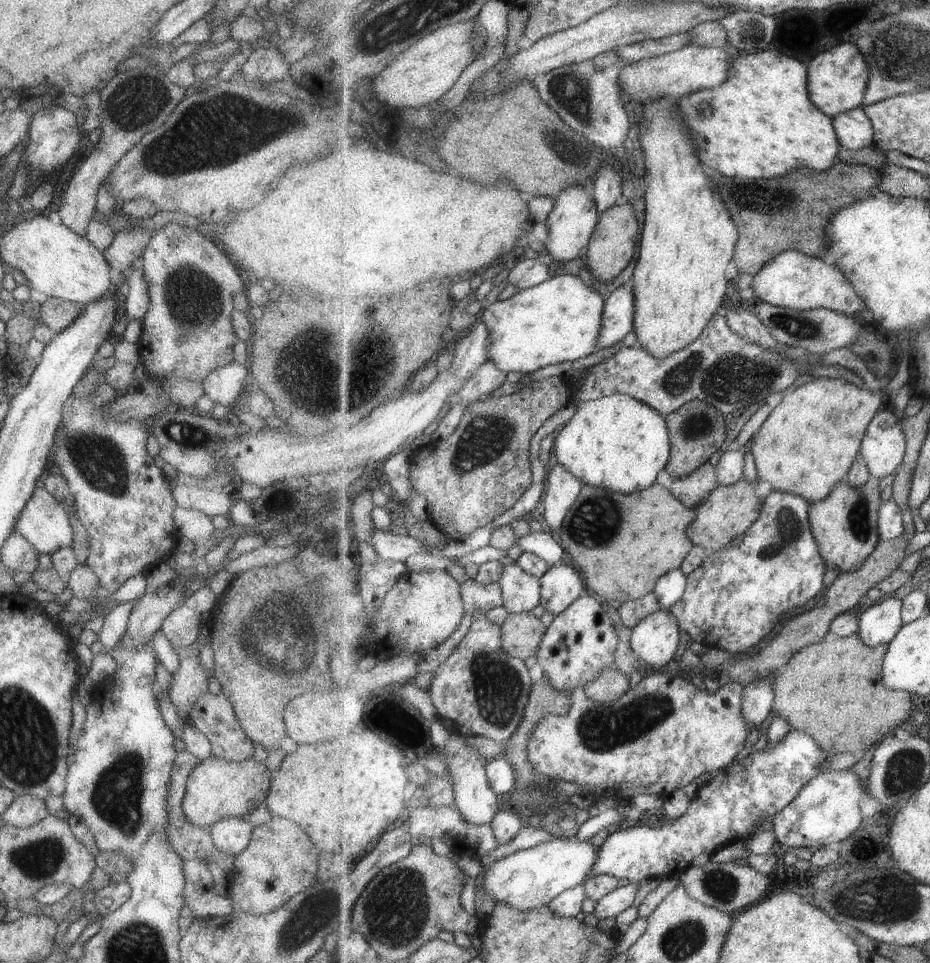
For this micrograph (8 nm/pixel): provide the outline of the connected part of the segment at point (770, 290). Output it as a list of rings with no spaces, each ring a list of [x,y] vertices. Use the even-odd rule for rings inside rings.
[[[793,249],[780,252],[767,261],[753,276],[750,286],[756,292],[756,301],[765,301],[776,307],[800,311],[826,308],[852,317],[867,310],[867,303],[838,266],[823,262],[821,257],[812,257]]]

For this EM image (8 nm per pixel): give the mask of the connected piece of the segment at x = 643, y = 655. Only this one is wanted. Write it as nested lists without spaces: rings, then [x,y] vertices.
[[[661,608],[632,630],[632,651],[651,666],[664,669],[677,654],[681,630],[679,618],[670,609]]]

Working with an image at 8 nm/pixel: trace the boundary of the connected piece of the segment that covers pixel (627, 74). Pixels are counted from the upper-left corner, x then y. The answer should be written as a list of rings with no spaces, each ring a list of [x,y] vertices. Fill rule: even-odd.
[[[691,44],[663,56],[631,62],[620,71],[618,81],[624,92],[641,105],[666,95],[671,96],[673,100],[680,100],[689,93],[717,88],[725,83],[736,55],[738,52],[731,48],[700,47]]]

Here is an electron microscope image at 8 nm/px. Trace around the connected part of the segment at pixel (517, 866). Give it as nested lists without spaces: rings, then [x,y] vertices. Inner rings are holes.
[[[555,838],[518,850],[484,866],[483,890],[492,898],[496,907],[510,905],[518,910],[531,910],[548,905],[562,892],[587,882],[593,872],[595,860],[599,860],[601,847],[594,846],[589,840]]]

